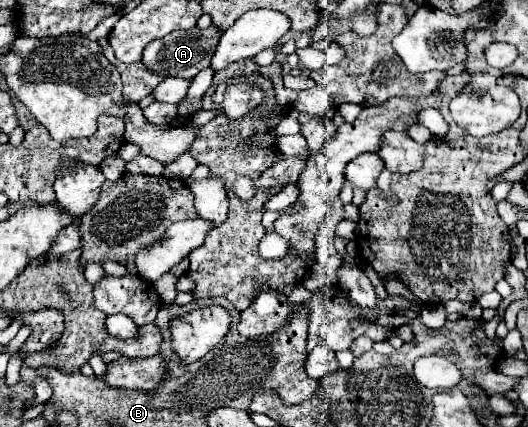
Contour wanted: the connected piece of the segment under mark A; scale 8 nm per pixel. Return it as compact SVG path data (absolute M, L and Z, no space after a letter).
M211 24L209 28L201 30L197 26L193 26L193 30L179 30L179 32L171 32L165 38L151 42L143 54L143 62L149 66L149 70L157 70L159 74L165 76L181 76L181 78L195 78L197 72L201 72L203 68L207 68L211 64L211 58L215 54L215 48L219 44L221 38L221 30Z

